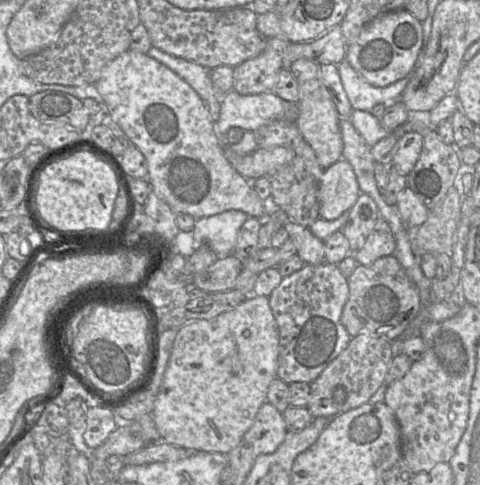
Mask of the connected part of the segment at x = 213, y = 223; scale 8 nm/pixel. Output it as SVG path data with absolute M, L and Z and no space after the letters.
M229 210L196 219L193 230L194 251L201 246L208 246L218 258L232 254L238 232L249 217L242 211Z

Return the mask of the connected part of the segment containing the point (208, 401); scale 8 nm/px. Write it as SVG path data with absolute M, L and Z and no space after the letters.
M248 296L247 299L215 318L209 320L194 320L178 329L170 359L163 376L159 393L156 396L154 409L151 413L161 440L187 451L228 454L240 443L246 432L252 427L260 407L267 401L267 392L270 383L277 377L279 356L278 325L269 304L269 297Z

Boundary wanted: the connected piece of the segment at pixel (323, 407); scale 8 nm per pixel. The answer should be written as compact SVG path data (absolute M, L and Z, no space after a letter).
M360 333L353 337L346 349L310 384L307 409L314 418L333 418L368 403L371 396L384 384L396 353L393 341L369 333Z

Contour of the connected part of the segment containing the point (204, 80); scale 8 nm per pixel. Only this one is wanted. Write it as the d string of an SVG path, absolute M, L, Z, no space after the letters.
M153 46L148 50L147 54L184 79L203 101L221 101L223 95L217 92L211 81L211 69L195 62L175 57Z

